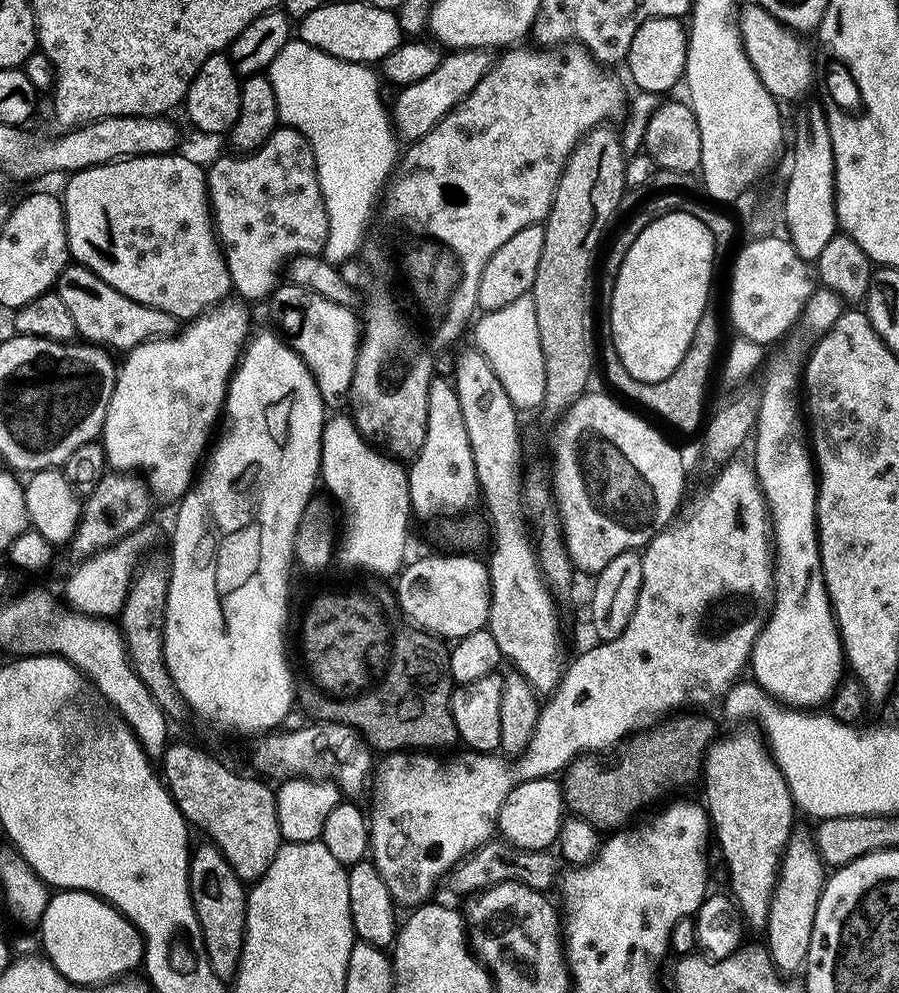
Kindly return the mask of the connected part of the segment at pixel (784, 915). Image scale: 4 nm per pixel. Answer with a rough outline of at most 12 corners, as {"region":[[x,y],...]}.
{"region":[[808,832],[780,859],[766,925],[781,973],[807,965],[826,865]]}

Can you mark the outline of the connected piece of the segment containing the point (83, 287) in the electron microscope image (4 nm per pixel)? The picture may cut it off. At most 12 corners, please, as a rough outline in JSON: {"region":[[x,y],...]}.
{"region":[[75,262],[54,291],[85,341],[131,350],[178,328]]}

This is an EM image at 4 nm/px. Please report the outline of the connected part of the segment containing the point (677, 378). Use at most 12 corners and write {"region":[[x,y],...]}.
{"region":[[714,312],[702,314],[682,362],[662,382],[635,380],[611,339],[598,360],[621,397],[680,432],[706,416],[720,348]]}

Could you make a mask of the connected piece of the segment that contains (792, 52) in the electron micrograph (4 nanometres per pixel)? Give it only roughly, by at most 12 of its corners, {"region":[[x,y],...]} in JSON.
{"region":[[758,2],[739,9],[746,54],[777,101],[812,88],[813,49]]}

